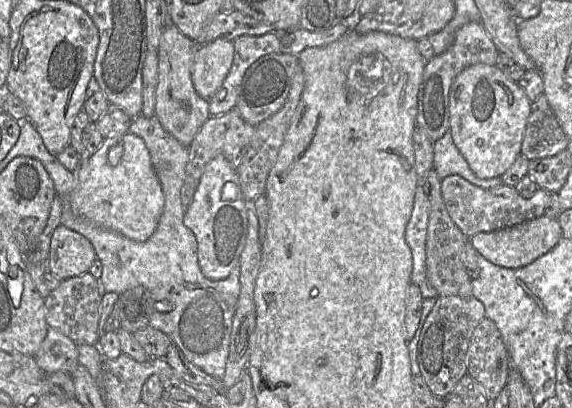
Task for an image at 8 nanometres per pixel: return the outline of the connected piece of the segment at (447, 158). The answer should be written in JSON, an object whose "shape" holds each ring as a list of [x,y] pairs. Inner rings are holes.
{"shape":[[[450,129],[433,146],[433,169],[441,180],[450,175],[458,175],[482,189],[493,189],[503,184],[501,177],[480,179],[474,174],[455,146]]]}

